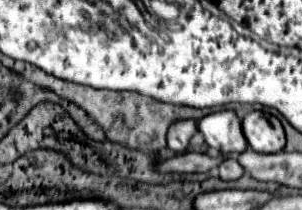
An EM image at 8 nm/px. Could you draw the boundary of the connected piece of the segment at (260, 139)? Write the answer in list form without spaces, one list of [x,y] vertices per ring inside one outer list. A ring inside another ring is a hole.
[[[253,111],[253,113],[245,115],[243,117],[243,133],[245,133],[247,141],[249,141],[249,147],[253,151],[259,151],[259,153],[277,153],[277,151],[281,151],[285,147],[285,131],[283,131],[283,125],[271,113],[267,113],[267,117],[263,115],[263,111]]]

